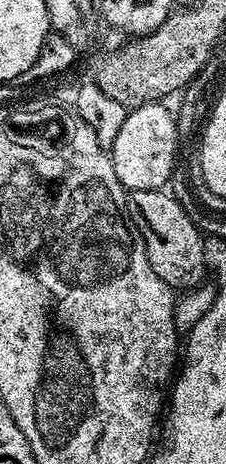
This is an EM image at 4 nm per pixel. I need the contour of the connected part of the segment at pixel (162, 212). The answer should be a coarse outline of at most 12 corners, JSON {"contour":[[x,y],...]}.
{"contour":[[167,189],[133,190],[132,225],[161,280],[204,274],[198,226]]}

